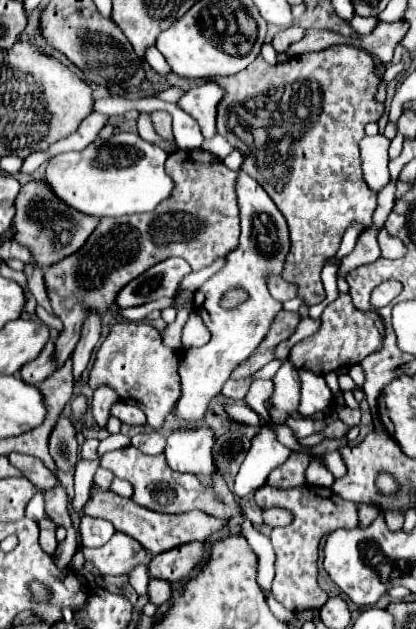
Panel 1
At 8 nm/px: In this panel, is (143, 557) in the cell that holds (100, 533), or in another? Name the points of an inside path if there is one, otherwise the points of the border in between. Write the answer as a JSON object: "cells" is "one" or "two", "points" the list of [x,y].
{"cells":"two","points":[[83,548],[98,548],[102,545],[105,545],[113,537],[113,532]]}

